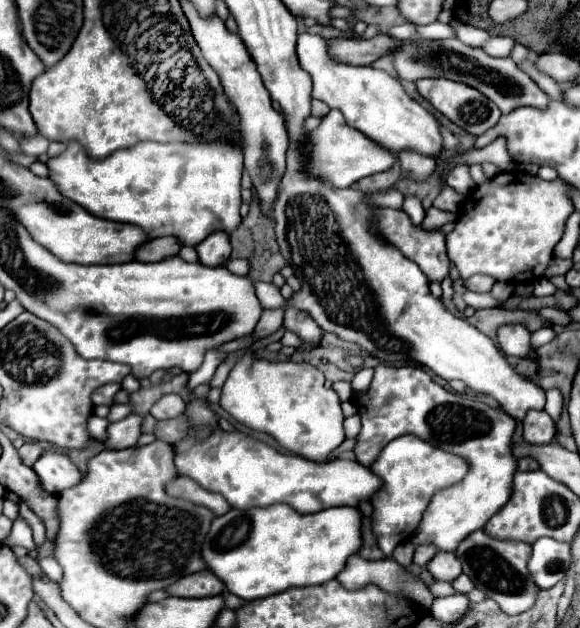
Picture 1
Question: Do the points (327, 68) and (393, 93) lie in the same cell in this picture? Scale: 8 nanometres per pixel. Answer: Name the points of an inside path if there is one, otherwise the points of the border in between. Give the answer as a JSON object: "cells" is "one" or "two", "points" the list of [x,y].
{"cells":"one","points":[[384,84]]}

